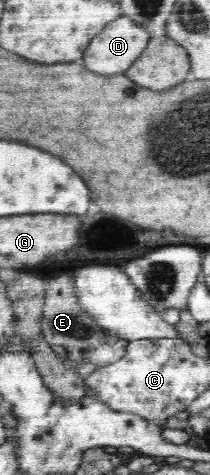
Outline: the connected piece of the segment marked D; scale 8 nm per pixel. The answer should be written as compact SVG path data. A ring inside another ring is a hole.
M120 16L92 39L84 53L86 69L100 75L122 73L140 57L151 37L152 33L146 28L126 16Z

